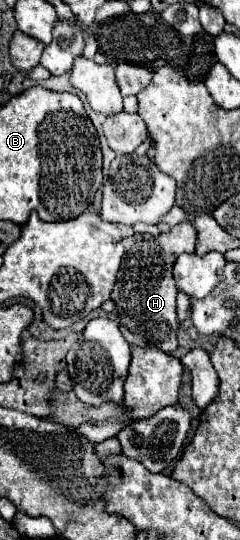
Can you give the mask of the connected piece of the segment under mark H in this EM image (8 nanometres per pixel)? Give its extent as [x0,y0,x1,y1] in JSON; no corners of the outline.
[112,220,196,352]

